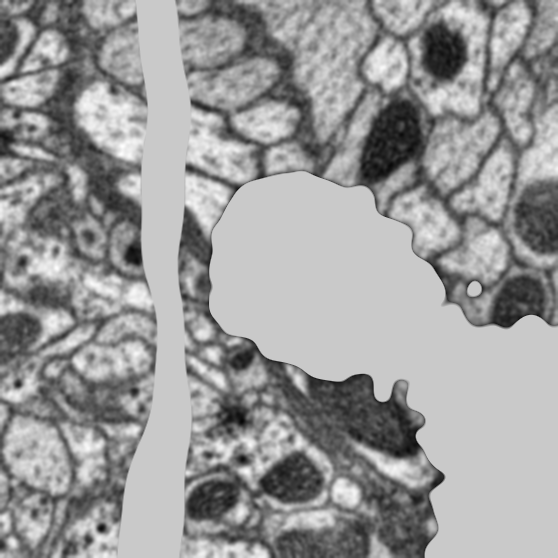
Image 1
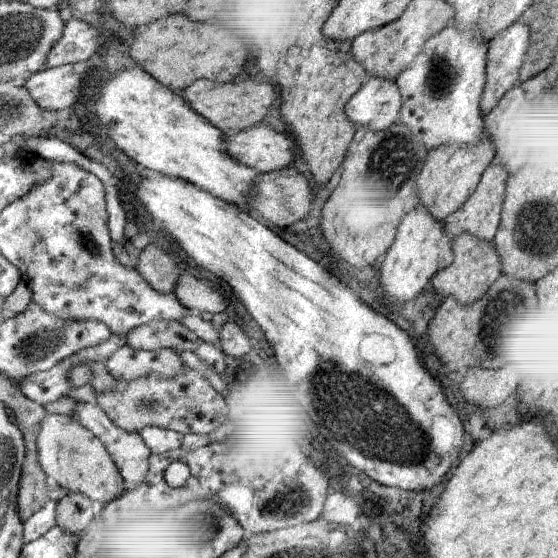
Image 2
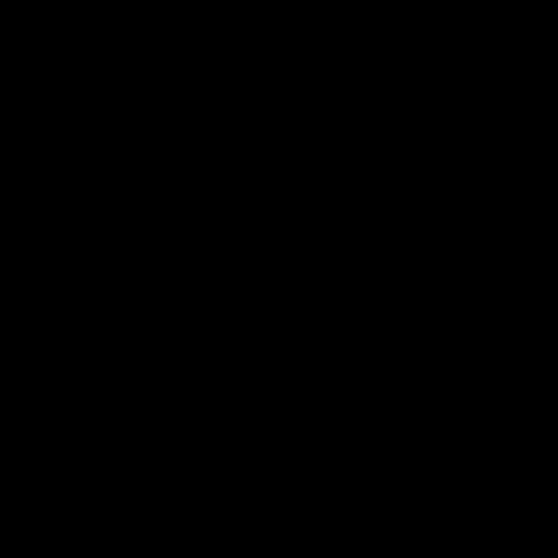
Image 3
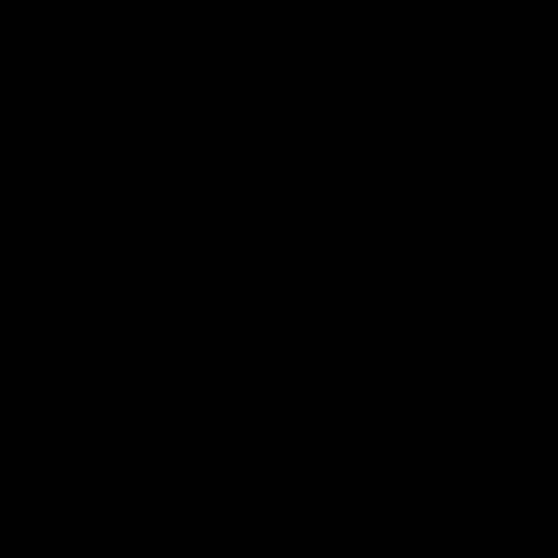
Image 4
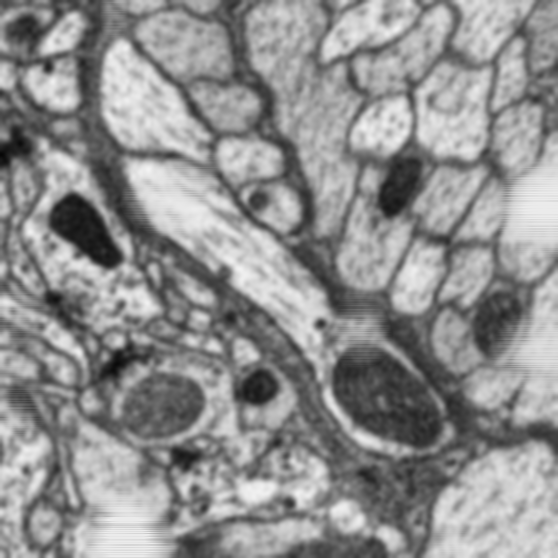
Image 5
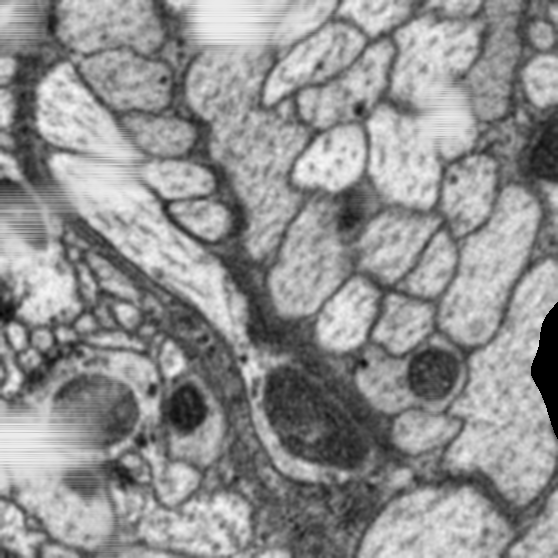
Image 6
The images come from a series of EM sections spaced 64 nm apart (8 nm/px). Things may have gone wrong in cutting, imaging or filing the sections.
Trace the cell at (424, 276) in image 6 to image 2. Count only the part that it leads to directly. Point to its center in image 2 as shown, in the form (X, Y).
(482, 217)

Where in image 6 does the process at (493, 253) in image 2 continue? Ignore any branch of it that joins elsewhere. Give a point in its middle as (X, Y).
(407, 324)

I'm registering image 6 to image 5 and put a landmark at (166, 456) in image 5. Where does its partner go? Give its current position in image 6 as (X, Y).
(101, 467)

